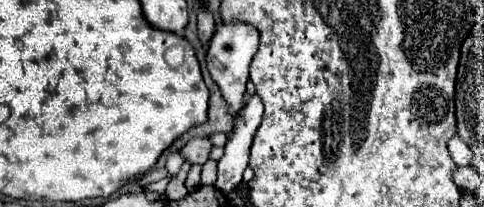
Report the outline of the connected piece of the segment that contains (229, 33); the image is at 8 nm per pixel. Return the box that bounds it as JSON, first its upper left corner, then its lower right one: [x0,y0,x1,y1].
[207,23,259,115]

